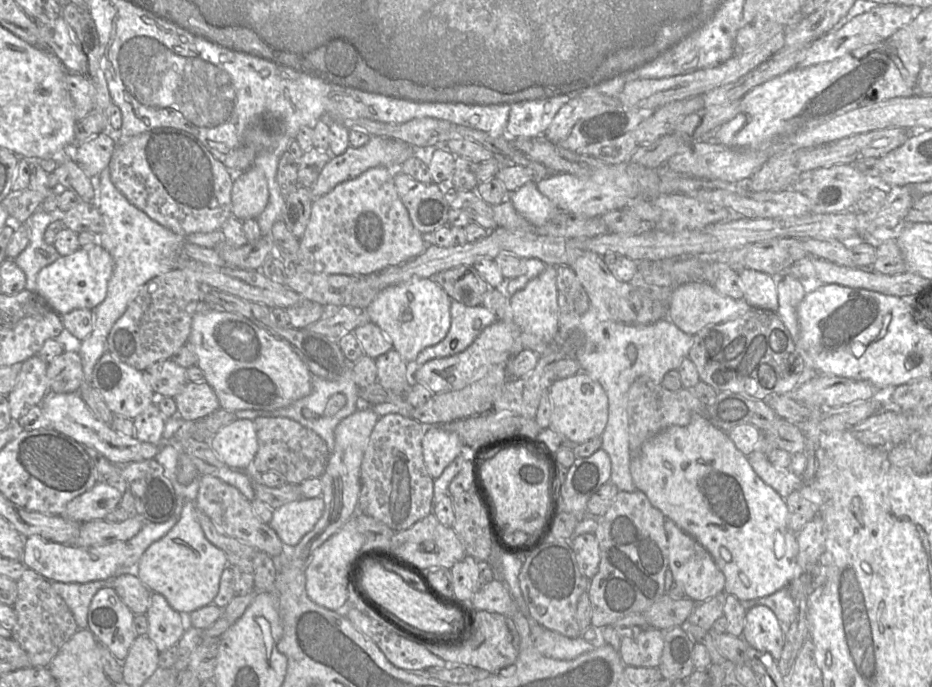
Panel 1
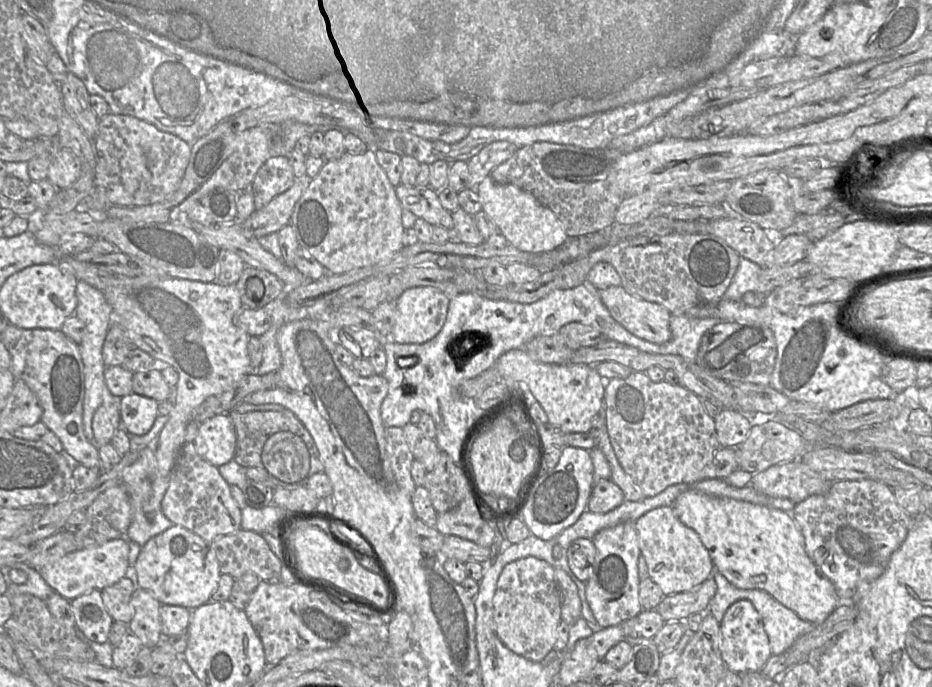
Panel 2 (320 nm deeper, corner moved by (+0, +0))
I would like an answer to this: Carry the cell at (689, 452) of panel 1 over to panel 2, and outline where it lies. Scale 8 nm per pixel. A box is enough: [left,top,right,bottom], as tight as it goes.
[672,488,840,625]

